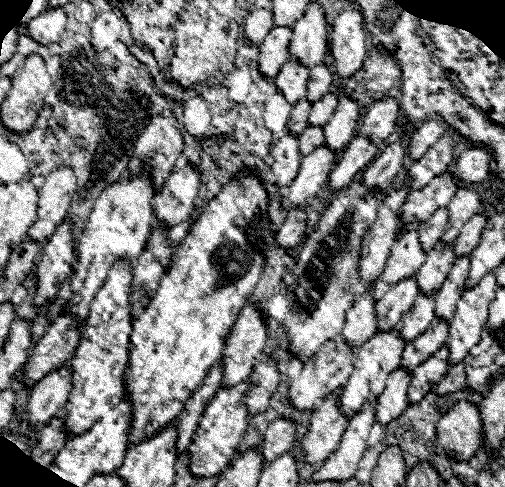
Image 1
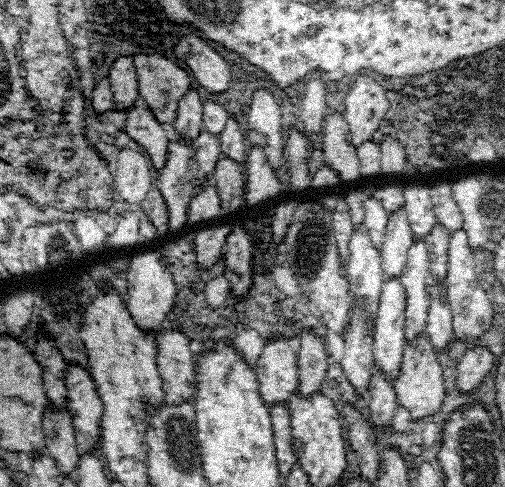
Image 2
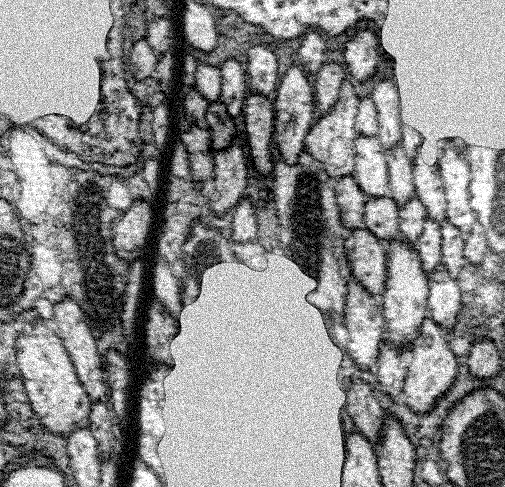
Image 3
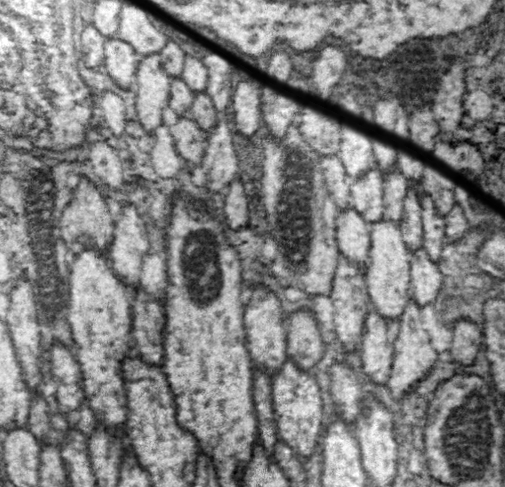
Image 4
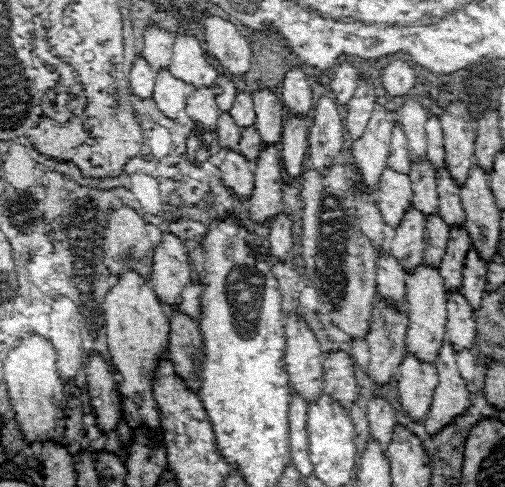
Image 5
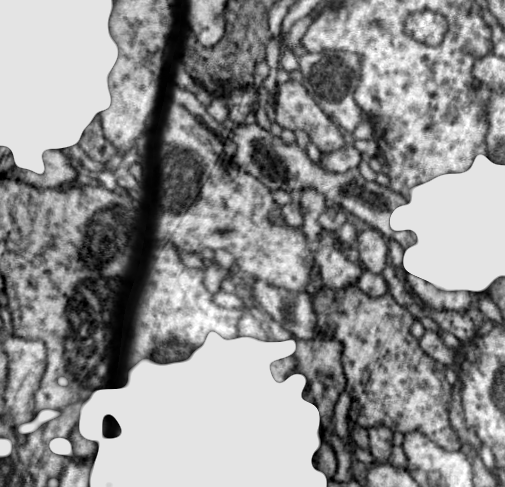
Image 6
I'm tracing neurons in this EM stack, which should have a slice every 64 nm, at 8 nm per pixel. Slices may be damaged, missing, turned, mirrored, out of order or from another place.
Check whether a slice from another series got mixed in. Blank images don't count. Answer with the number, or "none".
6

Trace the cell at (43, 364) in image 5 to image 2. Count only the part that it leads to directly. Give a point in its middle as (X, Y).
(12, 384)

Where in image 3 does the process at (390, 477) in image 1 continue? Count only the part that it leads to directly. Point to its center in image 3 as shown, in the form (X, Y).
(484, 360)

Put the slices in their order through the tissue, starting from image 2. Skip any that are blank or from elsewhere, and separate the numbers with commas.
2, 3, 4, 5, 1

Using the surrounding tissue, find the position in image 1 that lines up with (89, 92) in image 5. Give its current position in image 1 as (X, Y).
(200, 17)

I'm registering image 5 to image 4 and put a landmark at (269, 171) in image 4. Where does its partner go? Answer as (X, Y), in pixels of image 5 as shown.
(312, 222)

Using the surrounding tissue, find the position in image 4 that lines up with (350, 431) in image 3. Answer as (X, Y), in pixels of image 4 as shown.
(332, 432)

